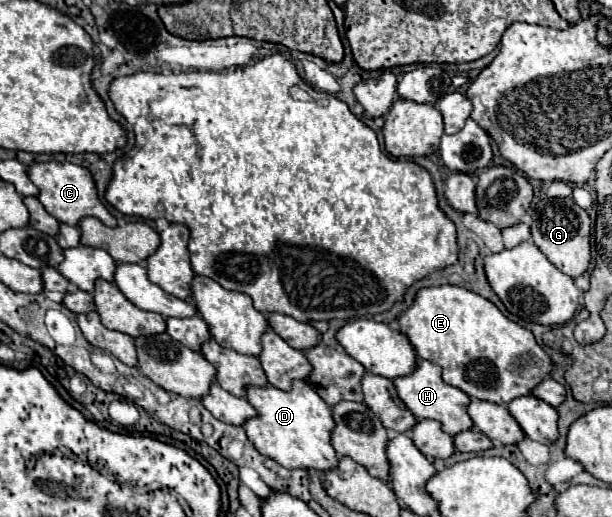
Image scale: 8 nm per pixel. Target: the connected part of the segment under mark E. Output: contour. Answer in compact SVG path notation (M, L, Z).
M433 286L421 288L413 306L399 316L401 332L407 334L419 358L435 362L443 368L443 380L461 388L471 398L487 400L507 406L511 400L531 394L531 390L553 372L553 360L545 348L535 340L533 332L509 320L493 302L459 286Z

